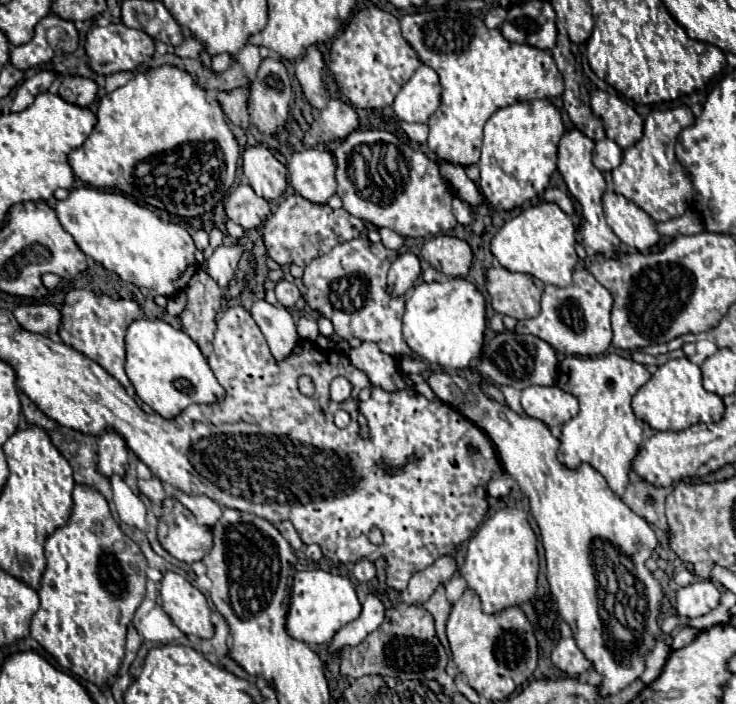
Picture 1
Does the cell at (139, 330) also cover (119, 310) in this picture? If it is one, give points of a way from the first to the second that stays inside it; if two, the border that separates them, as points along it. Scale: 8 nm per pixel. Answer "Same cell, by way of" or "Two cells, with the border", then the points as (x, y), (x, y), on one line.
Two cells, with the border (132, 385), (125, 372), (125, 336), (127, 328), (135, 320), (140, 320), (144, 317)

